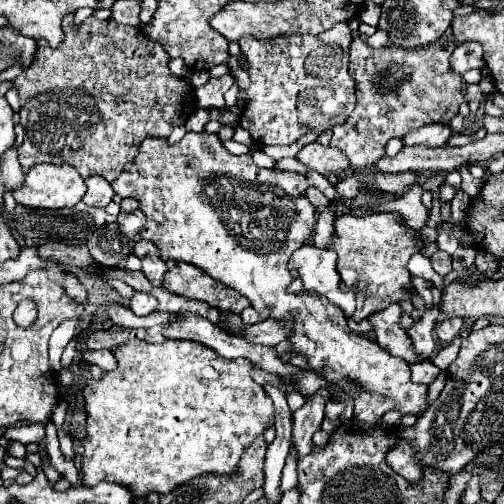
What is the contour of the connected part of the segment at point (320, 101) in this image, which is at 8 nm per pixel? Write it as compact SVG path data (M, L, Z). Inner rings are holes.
M336 23L320 35L280 35L272 41L260 41L244 35L238 45L250 67L248 103L242 113L242 127L262 145L290 145L306 133L324 133L348 119L356 105L354 79L348 75L350 29Z

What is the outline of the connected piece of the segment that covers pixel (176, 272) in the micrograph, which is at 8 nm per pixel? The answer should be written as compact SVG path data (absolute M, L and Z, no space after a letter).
M178 261L174 269L166 271L162 287L186 299L208 301L212 307L228 313L242 313L248 307L248 301L244 301L240 293L232 293L232 289L220 281L208 277L206 273L200 273L200 269L184 261Z

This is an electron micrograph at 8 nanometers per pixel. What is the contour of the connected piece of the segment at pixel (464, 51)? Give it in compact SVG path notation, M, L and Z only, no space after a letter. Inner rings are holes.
M466 41L464 45L456 45L456 49L450 57L450 65L460 75L470 69L482 69L484 67L482 45L476 41Z

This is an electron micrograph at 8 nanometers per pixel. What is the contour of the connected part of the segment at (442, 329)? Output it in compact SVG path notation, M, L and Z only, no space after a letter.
M452 317L452 319L446 319L446 321L442 321L434 331L436 331L436 335L438 335L438 339L440 341L446 341L446 343L450 343L458 333L460 333L460 329L462 329L462 325L464 325L464 321L462 321L462 317Z

